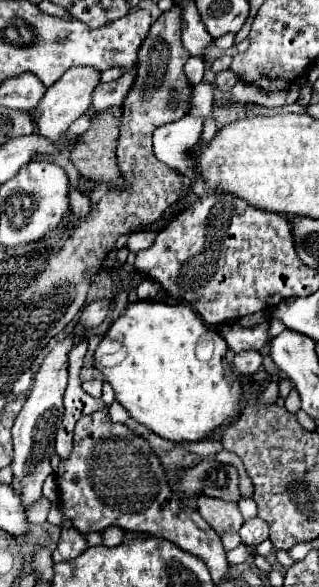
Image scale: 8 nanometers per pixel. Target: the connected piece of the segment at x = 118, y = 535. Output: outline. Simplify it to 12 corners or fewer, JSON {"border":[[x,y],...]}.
{"border":[[119,526],[101,530],[105,546],[117,546],[125,538]]}

